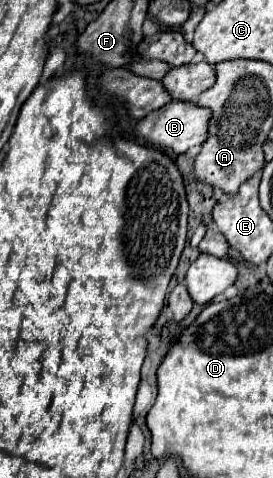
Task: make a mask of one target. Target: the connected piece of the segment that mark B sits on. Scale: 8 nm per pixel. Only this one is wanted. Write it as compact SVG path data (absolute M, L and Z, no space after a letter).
M171 100L169 104L161 106L159 110L149 112L143 120L139 120L133 126L133 134L137 138L143 138L147 146L151 148L161 148L161 150L169 150L175 156L183 154L187 148L191 146L199 146L205 140L207 134L207 122L209 122L209 110L207 108L199 108L193 102L175 102Z

